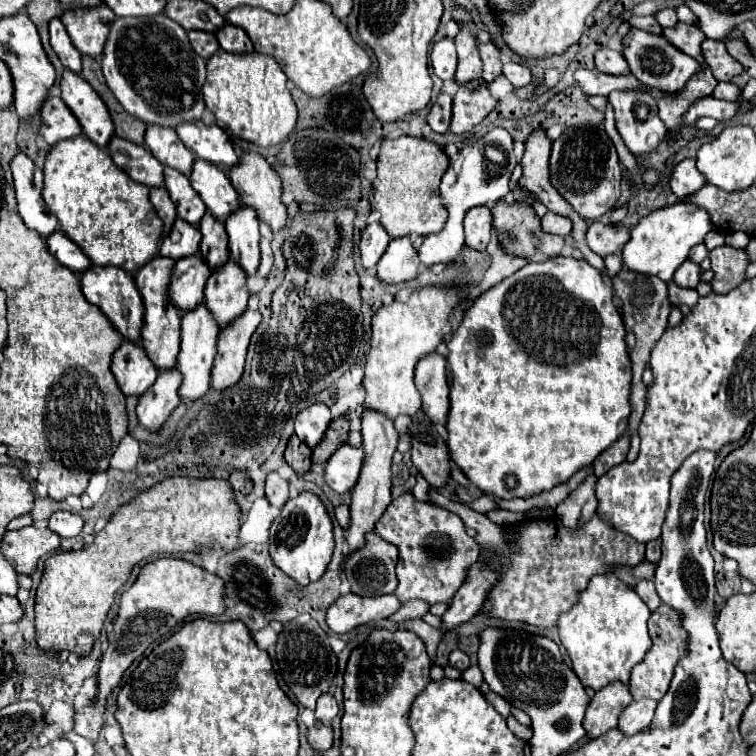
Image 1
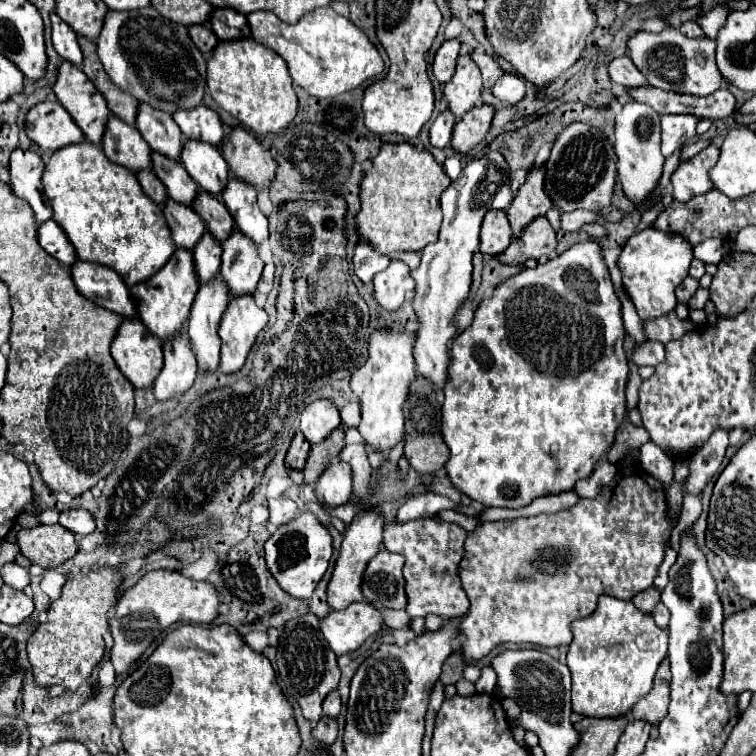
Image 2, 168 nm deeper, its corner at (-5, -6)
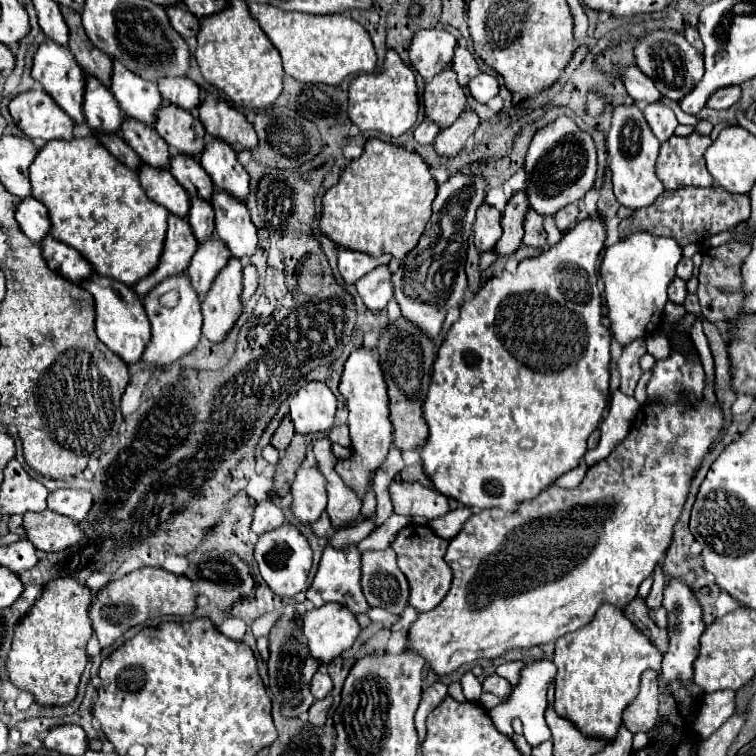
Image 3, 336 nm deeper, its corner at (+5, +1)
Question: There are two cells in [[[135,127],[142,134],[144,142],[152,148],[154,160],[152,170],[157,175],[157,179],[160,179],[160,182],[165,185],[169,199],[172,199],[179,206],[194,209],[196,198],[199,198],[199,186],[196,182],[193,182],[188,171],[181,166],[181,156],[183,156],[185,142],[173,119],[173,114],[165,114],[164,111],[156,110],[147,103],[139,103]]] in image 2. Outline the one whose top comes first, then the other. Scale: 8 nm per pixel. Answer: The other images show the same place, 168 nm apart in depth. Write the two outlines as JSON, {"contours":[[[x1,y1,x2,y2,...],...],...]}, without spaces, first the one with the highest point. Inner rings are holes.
{"contours":[[[139,103,135,127,153,152,172,159,172,162,181,162,185,142,173,114,165,114,147,103]],[[153,152,153,160,152,170,165,185,169,199,179,206,194,209,196,198,199,198,199,186,193,182,181,162,172,162,172,159,156,152]]]}

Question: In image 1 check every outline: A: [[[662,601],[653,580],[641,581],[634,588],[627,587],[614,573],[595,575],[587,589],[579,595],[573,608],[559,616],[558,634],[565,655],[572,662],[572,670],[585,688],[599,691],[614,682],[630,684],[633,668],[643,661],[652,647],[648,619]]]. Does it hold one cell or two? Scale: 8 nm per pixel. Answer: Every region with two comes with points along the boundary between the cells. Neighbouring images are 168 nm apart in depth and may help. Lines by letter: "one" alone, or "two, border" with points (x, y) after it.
A: two, border (634, 588), (636, 594), (652, 611)

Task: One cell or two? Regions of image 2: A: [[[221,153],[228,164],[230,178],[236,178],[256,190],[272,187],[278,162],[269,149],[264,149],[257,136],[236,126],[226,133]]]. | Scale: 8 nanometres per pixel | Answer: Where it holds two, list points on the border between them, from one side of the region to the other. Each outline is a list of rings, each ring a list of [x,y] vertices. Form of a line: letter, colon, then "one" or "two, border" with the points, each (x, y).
A: one

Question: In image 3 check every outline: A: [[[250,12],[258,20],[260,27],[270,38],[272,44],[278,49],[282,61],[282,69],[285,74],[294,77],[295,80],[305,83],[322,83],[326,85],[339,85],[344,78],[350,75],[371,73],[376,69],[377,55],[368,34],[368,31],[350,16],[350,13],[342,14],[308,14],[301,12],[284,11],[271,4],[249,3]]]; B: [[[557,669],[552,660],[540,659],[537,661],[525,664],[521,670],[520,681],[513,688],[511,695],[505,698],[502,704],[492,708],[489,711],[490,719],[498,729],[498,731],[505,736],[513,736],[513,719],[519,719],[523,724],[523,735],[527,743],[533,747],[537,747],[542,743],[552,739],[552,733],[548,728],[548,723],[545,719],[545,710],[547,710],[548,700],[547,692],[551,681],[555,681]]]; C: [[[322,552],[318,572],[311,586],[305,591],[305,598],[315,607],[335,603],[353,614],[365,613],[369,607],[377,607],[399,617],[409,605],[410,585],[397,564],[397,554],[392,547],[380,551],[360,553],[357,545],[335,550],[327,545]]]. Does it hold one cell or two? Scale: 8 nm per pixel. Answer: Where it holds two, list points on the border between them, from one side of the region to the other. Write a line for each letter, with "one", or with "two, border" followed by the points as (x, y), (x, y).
A: one
B: one
C: two, border (361, 553), (360, 587), (369, 606)

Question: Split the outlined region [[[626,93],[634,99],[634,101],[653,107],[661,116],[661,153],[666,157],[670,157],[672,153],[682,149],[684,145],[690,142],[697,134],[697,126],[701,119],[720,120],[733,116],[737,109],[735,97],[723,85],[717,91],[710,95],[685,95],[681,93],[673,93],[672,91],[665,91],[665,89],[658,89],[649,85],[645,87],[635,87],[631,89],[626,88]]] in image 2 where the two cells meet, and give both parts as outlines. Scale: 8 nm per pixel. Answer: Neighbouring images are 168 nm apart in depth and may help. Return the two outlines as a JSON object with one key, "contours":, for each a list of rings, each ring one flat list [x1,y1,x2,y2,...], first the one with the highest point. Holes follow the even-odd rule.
{"contours":[[[650,84,645,87,626,88,626,93,634,101,653,107,660,116,689,114,712,121,733,116,737,109,735,97,726,84,706,96,673,93]],[[666,114,661,116,661,153,670,157,682,149,697,134,701,118,689,114]]]}

